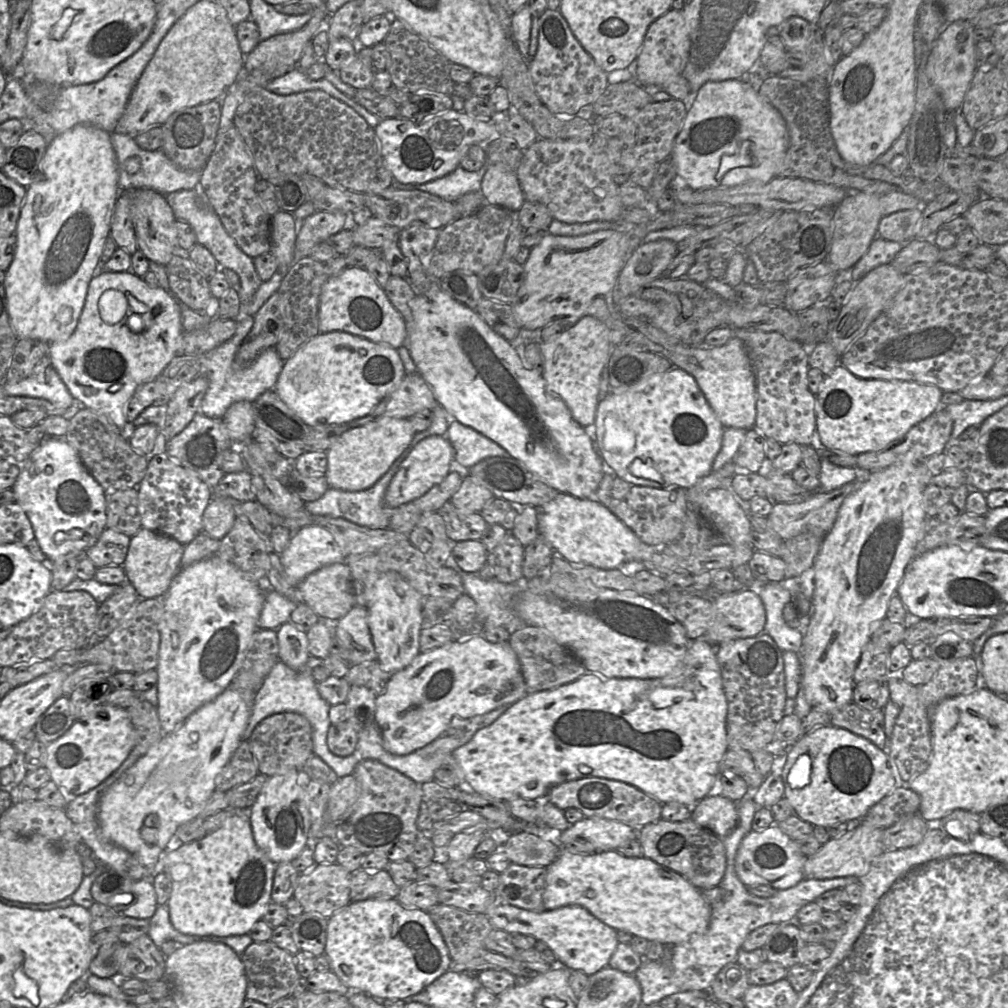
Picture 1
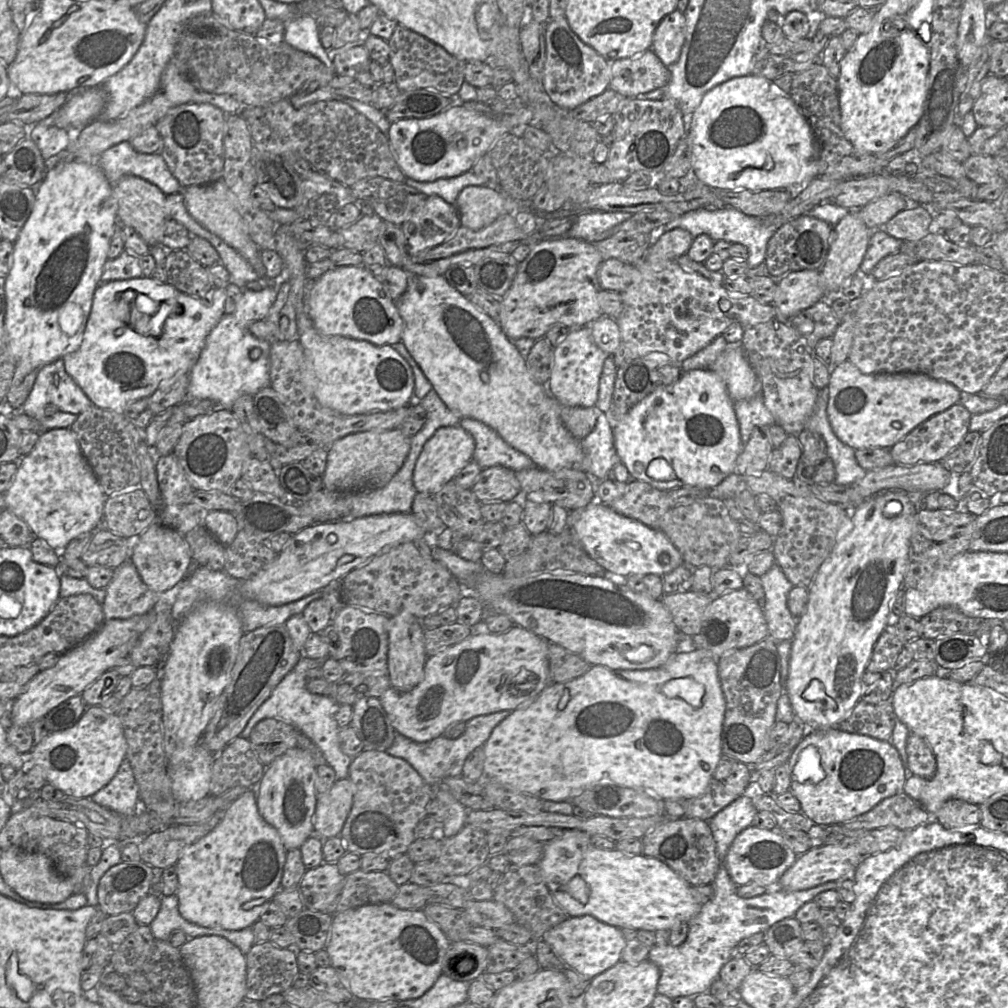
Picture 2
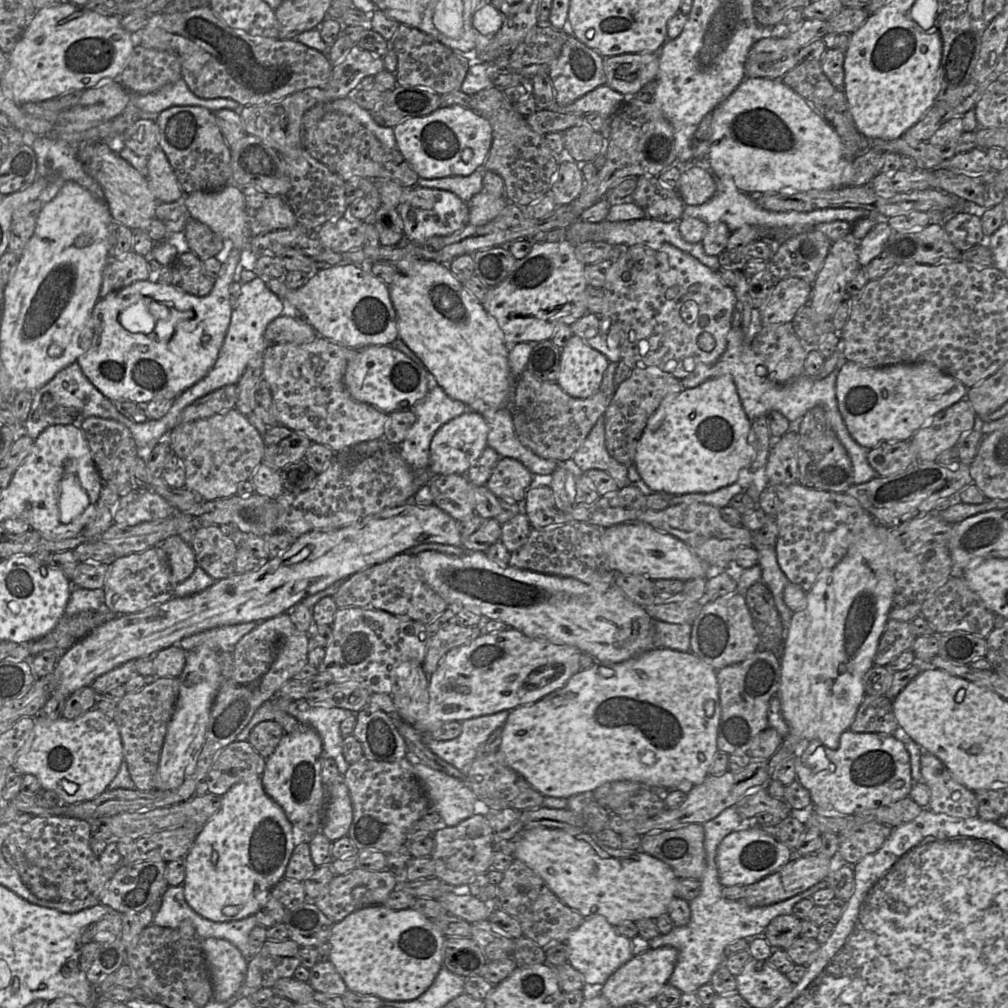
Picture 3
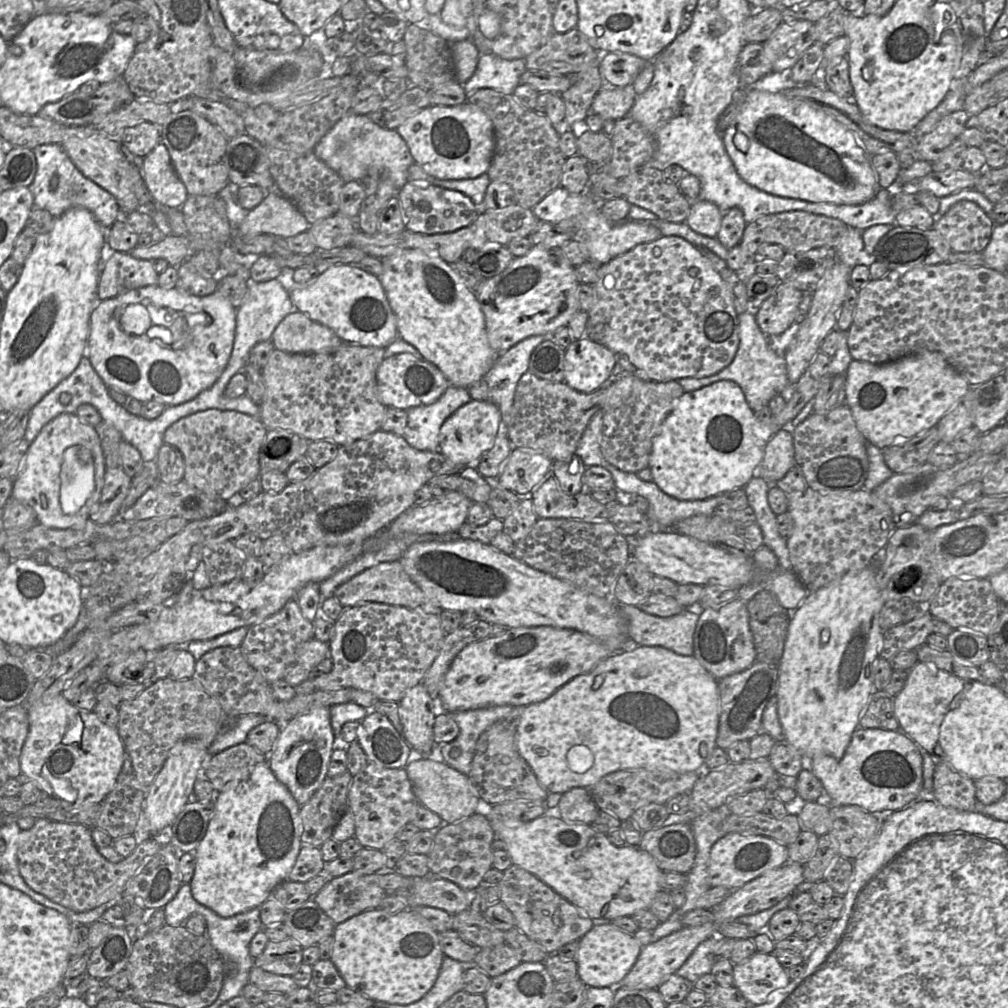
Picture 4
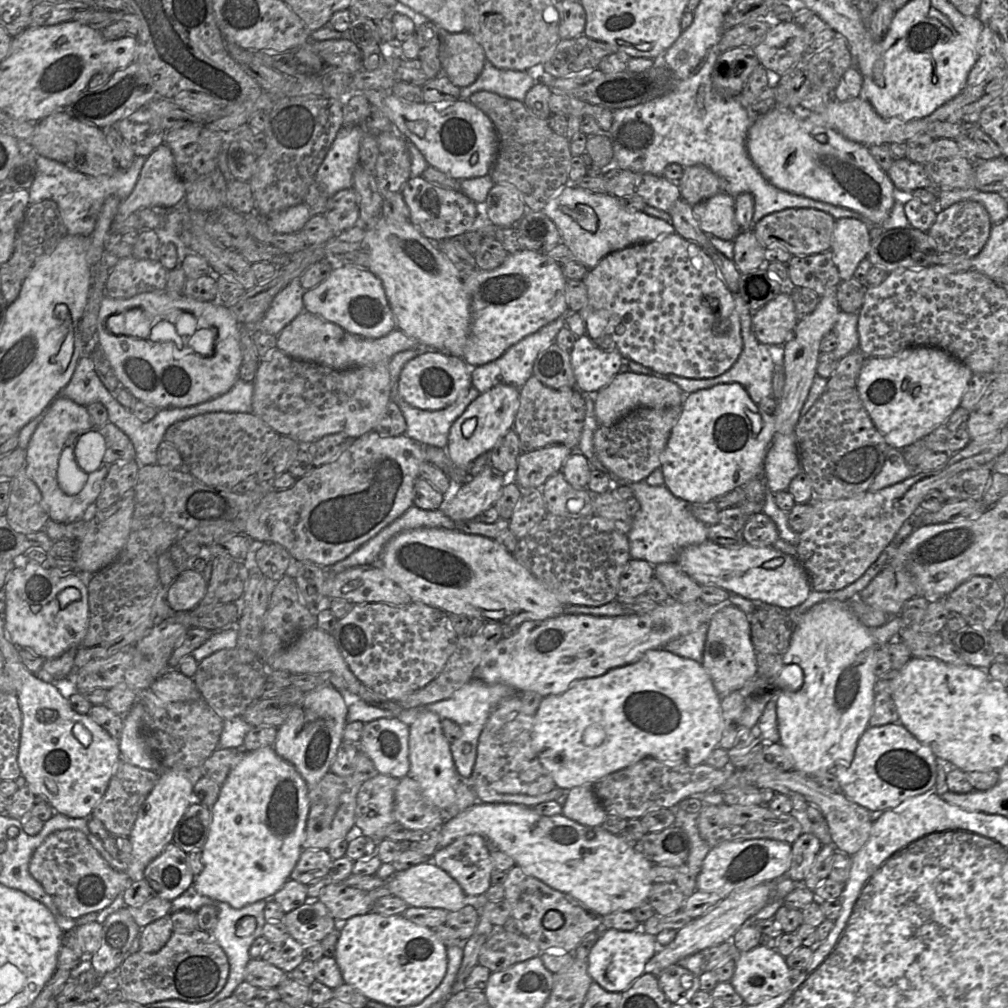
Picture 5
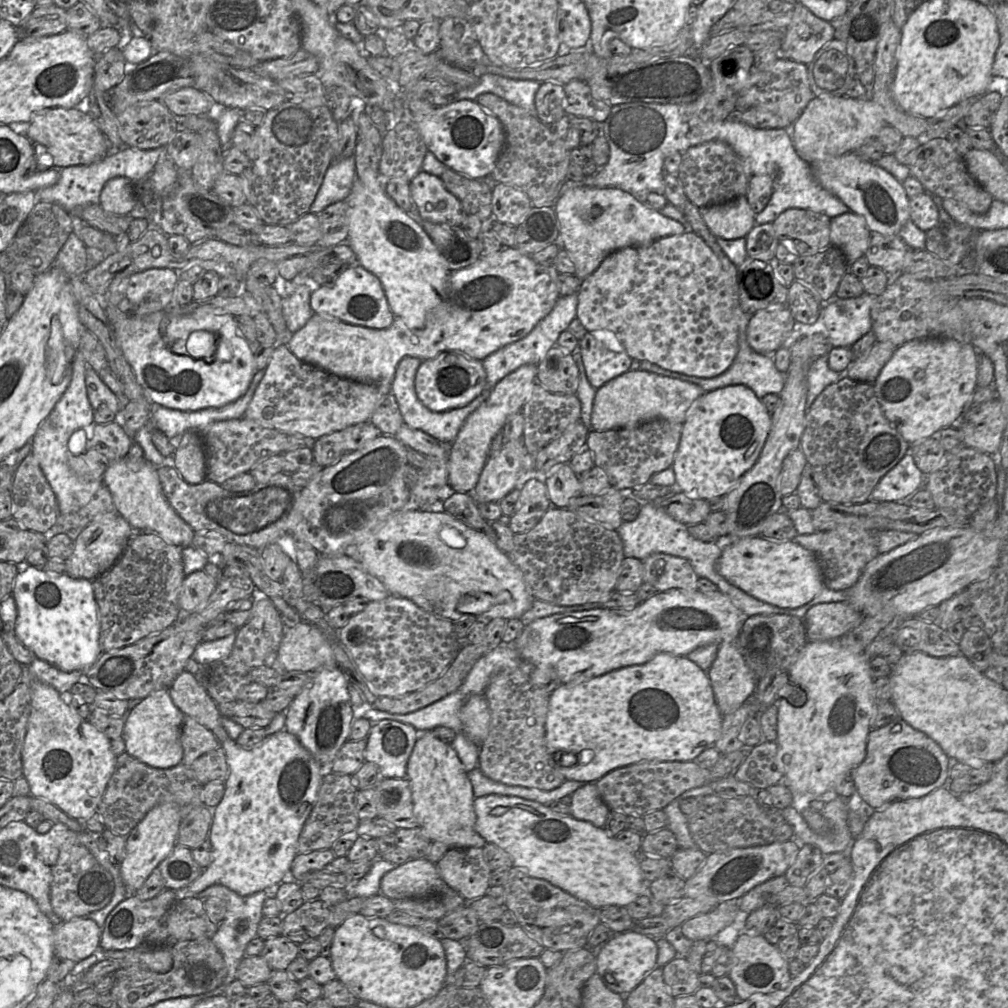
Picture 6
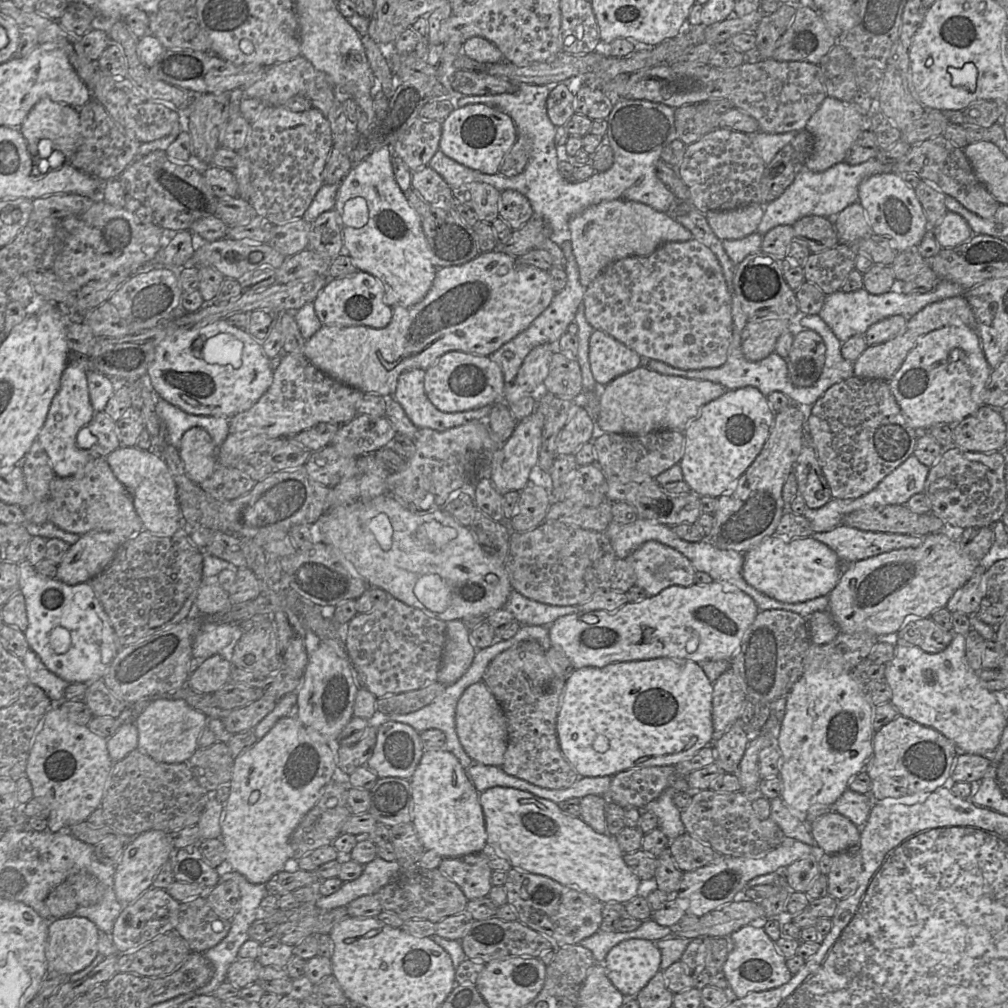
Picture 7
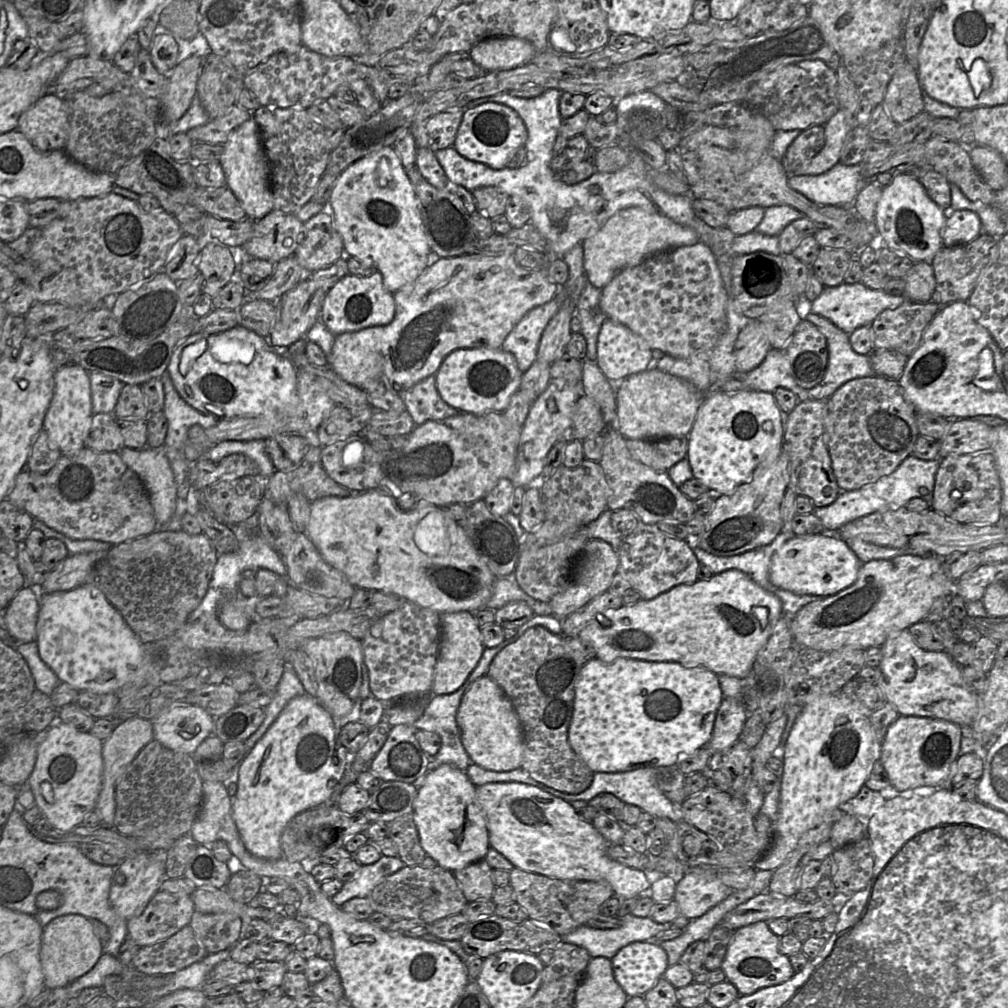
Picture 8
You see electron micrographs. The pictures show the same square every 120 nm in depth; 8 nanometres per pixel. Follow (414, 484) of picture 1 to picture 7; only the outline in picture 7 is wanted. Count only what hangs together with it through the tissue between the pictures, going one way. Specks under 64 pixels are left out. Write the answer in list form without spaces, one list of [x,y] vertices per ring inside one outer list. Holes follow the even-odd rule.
[[[542,344],[535,347],[524,359],[513,384],[529,394],[536,394],[543,387],[556,345]]]

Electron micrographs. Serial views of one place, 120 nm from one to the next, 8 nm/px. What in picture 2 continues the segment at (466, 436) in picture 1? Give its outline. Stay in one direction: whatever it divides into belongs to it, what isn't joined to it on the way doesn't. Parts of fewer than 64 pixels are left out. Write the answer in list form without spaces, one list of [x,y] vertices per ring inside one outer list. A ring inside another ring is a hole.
[[[462,417],[458,426],[473,437],[475,448],[472,460],[477,462],[482,469],[502,466],[519,471],[535,467],[534,462],[527,455],[510,446],[486,424],[472,418]]]

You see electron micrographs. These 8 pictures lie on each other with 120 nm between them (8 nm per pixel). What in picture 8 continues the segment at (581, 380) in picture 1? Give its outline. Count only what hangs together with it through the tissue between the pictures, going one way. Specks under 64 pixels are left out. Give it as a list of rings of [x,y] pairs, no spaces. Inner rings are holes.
[[[611,319],[603,322],[595,362],[610,382],[647,370],[651,359],[652,348],[642,337]]]

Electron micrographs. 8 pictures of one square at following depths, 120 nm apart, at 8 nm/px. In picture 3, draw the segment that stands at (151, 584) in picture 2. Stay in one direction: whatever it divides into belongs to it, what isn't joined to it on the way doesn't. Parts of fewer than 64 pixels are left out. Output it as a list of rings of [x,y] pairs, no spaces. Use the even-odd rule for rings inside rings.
[[[179,535],[170,536],[156,546],[165,551],[168,556],[173,579],[176,583],[186,580],[196,567],[196,559],[190,544]]]

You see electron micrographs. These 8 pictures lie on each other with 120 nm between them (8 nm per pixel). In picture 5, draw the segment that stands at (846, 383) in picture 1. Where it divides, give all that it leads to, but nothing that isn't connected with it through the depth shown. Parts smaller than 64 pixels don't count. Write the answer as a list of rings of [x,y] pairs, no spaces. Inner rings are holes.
[[[914,346],[892,357],[865,359],[856,389],[887,444],[903,449],[934,431],[954,413],[973,374],[967,365],[940,348]]]

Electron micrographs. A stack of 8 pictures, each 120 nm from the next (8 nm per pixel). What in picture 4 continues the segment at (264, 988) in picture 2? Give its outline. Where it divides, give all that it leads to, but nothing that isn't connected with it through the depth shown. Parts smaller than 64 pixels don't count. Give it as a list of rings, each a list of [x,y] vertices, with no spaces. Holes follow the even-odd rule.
[[[291,937],[283,941],[269,940],[263,952],[254,959],[254,966],[273,974],[293,976],[302,963],[302,950]]]

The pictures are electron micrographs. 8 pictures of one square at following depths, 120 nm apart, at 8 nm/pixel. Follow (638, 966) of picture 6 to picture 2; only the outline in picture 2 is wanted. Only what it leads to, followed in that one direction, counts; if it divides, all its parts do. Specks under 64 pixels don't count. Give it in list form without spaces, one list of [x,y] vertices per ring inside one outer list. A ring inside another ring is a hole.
[[[592,915],[568,917],[565,921],[545,932],[542,940],[550,944],[566,967],[591,980],[621,961],[627,944],[621,930]]]

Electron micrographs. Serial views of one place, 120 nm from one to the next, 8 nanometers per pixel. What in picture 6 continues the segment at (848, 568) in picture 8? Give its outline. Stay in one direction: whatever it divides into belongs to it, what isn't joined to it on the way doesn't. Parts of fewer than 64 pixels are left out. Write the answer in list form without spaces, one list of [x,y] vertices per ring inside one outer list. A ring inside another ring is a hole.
[[[720,536],[723,546],[716,570],[729,583],[754,598],[780,608],[798,608],[810,602],[824,588],[814,552],[792,540],[773,541],[762,536],[732,538]]]

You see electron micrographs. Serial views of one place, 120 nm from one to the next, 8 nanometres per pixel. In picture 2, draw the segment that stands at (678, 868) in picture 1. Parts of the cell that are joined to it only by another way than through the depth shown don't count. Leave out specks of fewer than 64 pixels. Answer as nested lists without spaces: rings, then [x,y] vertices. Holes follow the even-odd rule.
[[[696,818],[667,819],[642,837],[643,854],[668,865],[690,886],[712,885],[720,863],[709,824]]]

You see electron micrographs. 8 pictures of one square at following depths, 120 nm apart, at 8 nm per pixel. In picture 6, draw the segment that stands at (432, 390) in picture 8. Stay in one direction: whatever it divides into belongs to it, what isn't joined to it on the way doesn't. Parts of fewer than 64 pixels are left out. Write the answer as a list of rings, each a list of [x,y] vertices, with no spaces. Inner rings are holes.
[[[404,357],[400,360],[391,383],[391,393],[398,404],[399,411],[403,418],[403,423],[410,428],[426,433],[441,444],[451,444],[455,440],[468,416],[489,397],[491,388],[485,387],[474,400],[464,407],[444,412],[432,412],[419,401],[414,388],[415,375],[422,361],[423,360],[417,357]]]

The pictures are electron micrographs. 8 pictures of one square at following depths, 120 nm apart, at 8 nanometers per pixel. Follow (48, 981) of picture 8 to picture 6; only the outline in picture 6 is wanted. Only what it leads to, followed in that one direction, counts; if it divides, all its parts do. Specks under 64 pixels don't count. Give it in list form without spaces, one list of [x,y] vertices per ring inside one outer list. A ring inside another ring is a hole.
[[[87,917],[74,918],[55,925],[54,956],[80,962],[100,949],[102,929]]]

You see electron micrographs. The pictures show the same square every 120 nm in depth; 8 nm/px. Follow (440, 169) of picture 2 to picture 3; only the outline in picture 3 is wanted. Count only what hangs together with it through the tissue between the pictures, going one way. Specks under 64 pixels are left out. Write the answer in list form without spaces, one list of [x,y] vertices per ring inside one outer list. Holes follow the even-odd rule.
[[[459,105],[439,107],[426,116],[409,118],[393,130],[398,151],[423,179],[468,176],[482,169],[492,144],[489,121]]]

